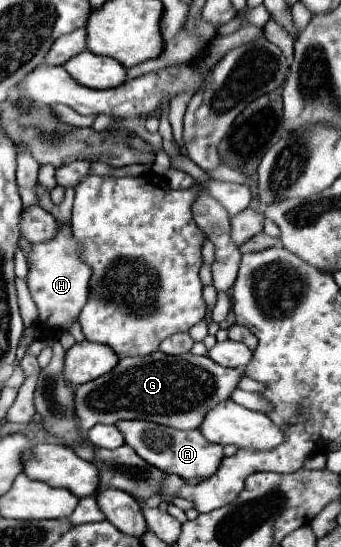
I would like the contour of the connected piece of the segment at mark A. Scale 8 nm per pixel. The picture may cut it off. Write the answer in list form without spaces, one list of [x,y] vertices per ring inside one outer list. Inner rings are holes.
[[[123,419],[123,421],[117,421],[115,427],[123,433],[125,443],[129,447],[133,447],[135,453],[143,461],[149,461],[149,465],[153,465],[165,473],[175,473],[183,479],[195,479],[195,477],[207,479],[209,475],[213,475],[213,471],[217,471],[217,465],[223,459],[223,447],[205,441],[205,437],[199,431],[181,433],[177,429],[173,431],[169,427],[163,427],[163,425],[151,423],[151,421],[143,421],[143,419],[131,419],[131,421]]]

